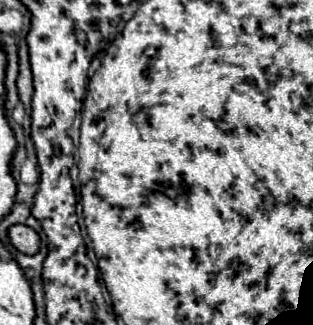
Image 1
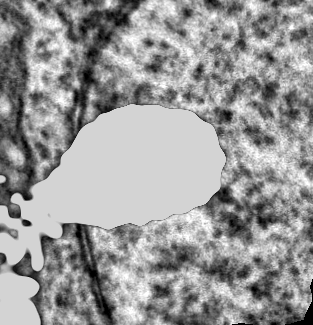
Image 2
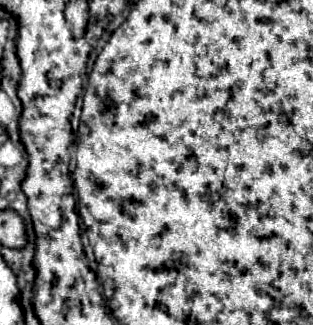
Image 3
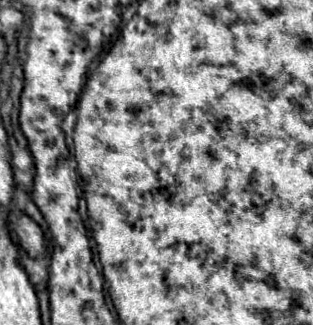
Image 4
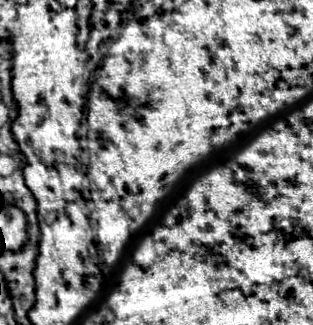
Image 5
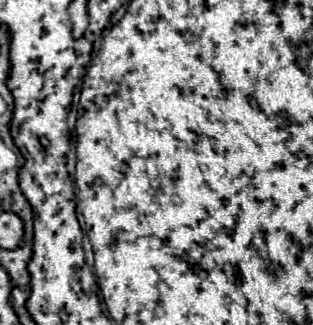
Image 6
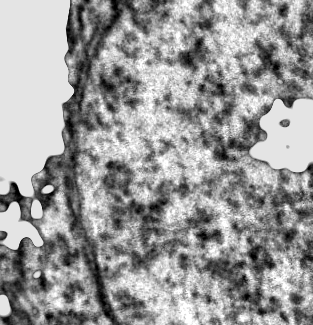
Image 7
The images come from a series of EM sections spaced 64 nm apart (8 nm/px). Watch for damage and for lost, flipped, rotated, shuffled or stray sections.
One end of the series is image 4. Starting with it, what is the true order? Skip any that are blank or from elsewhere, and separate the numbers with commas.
4, 1, 2, 3, 6, 5, 7

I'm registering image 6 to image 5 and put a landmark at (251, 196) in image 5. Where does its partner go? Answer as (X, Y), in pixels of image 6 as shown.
(272, 209)

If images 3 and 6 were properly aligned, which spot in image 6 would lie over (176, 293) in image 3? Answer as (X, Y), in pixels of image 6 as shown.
(180, 290)

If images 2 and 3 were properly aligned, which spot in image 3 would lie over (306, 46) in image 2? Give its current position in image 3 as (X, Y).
(305, 51)

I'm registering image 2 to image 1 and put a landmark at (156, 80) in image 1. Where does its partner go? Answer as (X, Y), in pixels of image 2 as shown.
(163, 77)

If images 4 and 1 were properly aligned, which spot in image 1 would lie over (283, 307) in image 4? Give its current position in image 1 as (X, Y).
(272, 307)

